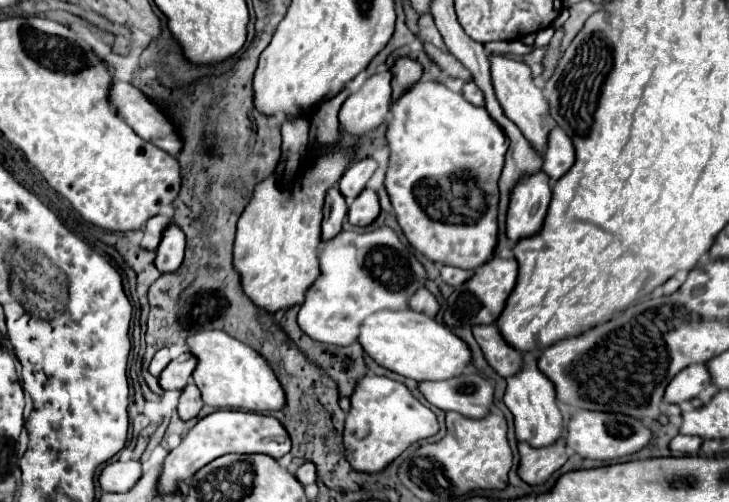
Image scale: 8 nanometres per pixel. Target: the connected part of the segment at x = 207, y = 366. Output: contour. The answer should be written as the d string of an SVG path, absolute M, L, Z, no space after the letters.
M202 330L190 336L188 344L190 352L198 358L198 366L192 378L202 392L204 404L214 408L244 408L246 412L282 410L286 406L286 392L270 362L246 342L240 342L222 330Z

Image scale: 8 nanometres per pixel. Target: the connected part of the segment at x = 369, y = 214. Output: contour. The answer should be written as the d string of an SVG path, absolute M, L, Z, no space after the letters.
M362 190L362 194L352 202L348 210L348 222L352 226L368 226L380 214L378 194L374 190Z

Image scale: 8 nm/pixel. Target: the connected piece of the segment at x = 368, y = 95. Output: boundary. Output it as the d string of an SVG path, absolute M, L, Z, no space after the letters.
M392 72L372 74L356 92L352 92L340 108L338 120L358 136L380 126L392 104Z

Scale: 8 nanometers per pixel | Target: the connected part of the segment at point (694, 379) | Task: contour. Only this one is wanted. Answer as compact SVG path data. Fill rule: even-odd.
M692 364L684 368L666 388L666 400L672 404L682 404L688 402L690 398L696 398L702 390L706 390L712 384L712 374L708 366L702 364Z

